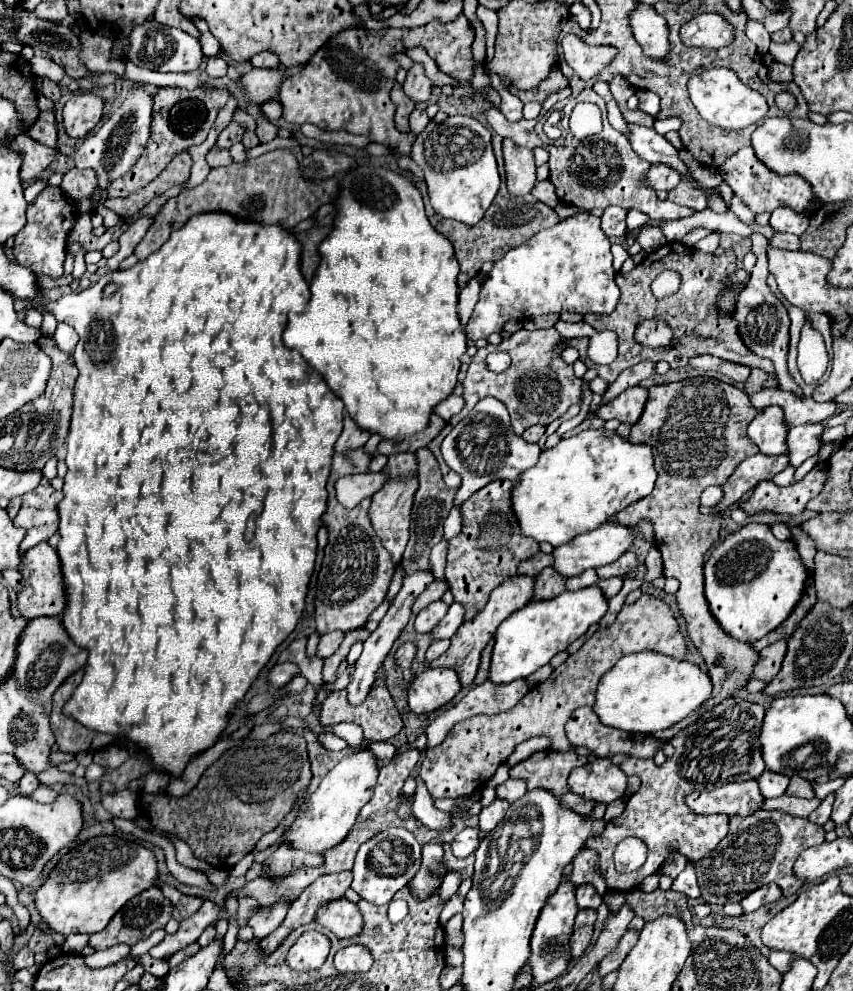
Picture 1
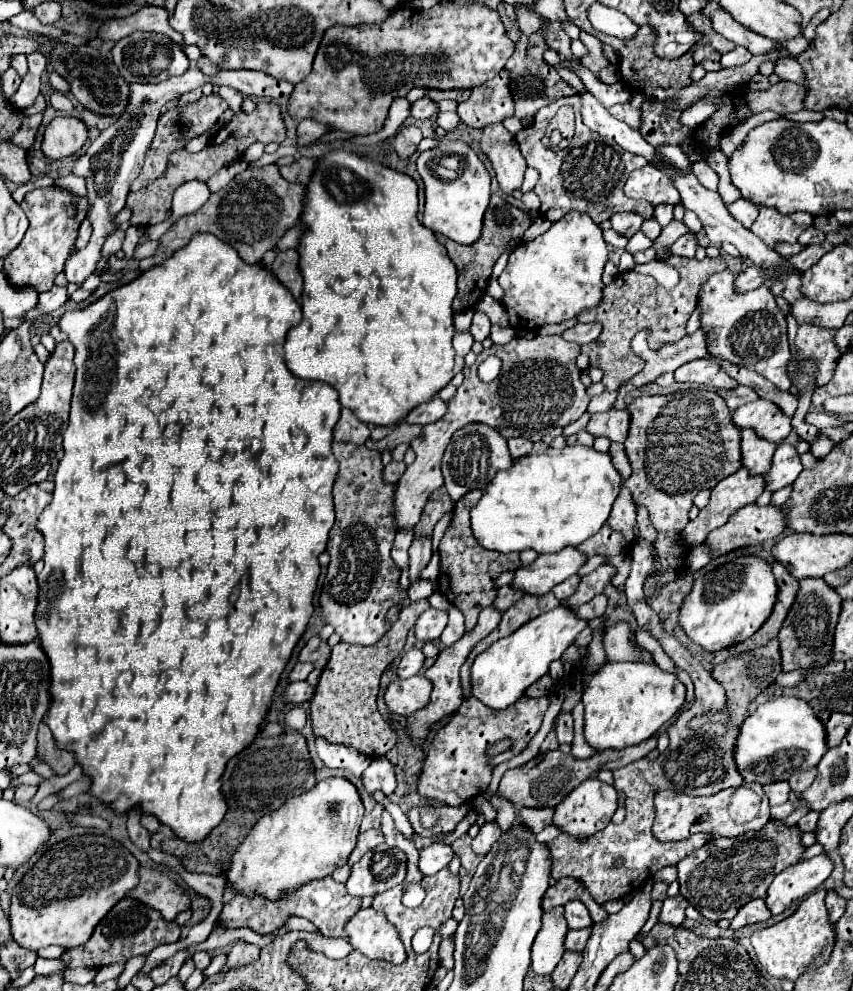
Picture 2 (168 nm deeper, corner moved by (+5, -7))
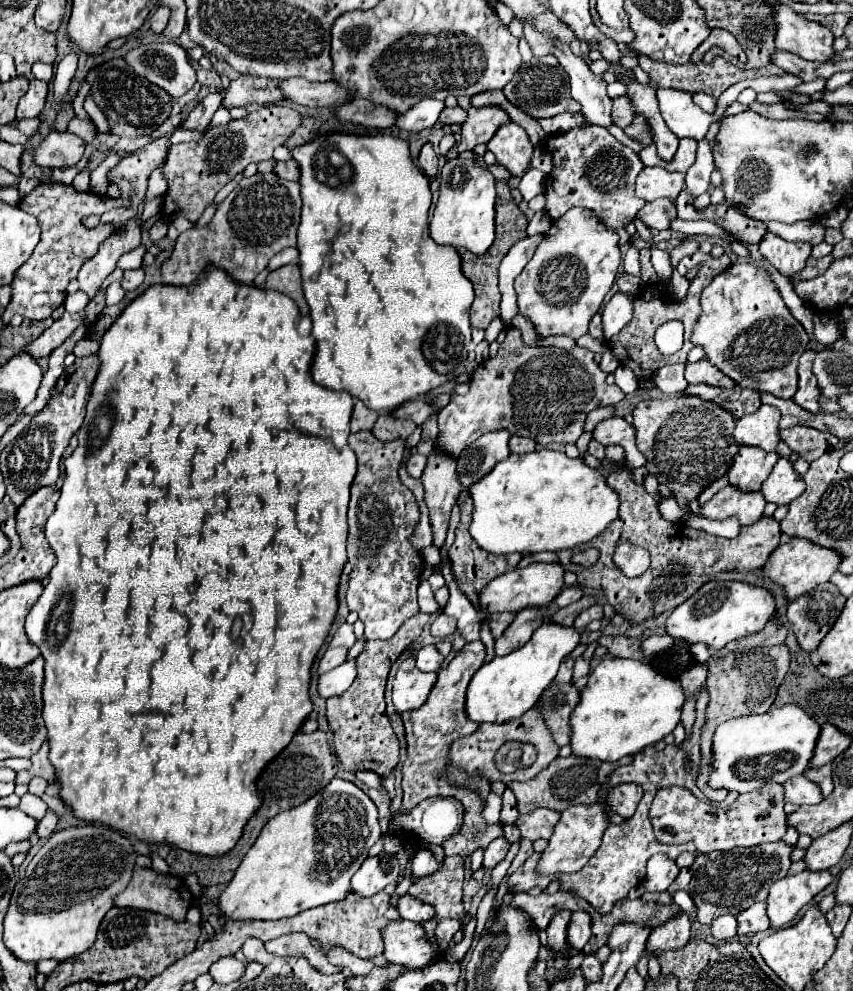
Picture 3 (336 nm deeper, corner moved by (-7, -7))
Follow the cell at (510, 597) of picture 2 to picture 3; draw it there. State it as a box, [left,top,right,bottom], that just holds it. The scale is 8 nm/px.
[489,611,515,639]

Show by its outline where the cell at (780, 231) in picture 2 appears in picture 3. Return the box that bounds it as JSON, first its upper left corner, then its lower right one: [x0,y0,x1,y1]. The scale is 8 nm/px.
[759,233,811,277]

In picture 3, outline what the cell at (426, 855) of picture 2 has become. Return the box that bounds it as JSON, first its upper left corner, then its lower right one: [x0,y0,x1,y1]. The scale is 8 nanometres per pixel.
[413,849,443,877]

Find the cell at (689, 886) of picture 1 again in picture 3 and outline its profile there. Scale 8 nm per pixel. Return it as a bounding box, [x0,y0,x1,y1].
[647,911,691,955]

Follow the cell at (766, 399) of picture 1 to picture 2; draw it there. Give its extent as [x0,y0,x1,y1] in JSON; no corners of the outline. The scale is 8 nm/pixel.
[731,399,791,443]

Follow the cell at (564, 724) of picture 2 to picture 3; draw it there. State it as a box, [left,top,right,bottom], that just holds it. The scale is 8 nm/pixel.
[541,683,581,747]

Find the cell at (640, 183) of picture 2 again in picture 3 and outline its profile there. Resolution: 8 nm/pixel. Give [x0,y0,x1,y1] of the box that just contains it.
[637,167,685,201]

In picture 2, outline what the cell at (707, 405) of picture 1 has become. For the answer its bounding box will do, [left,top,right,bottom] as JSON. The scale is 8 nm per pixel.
[625,389,741,531]

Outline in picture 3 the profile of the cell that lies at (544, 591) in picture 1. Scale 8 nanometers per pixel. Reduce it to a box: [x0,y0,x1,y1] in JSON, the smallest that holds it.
[495,607,547,655]

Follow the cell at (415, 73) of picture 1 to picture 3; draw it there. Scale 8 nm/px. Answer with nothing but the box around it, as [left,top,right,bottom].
[439,107,467,125]

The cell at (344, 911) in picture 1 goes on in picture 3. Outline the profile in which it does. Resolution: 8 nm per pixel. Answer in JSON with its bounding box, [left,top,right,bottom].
[381,919,437,969]

